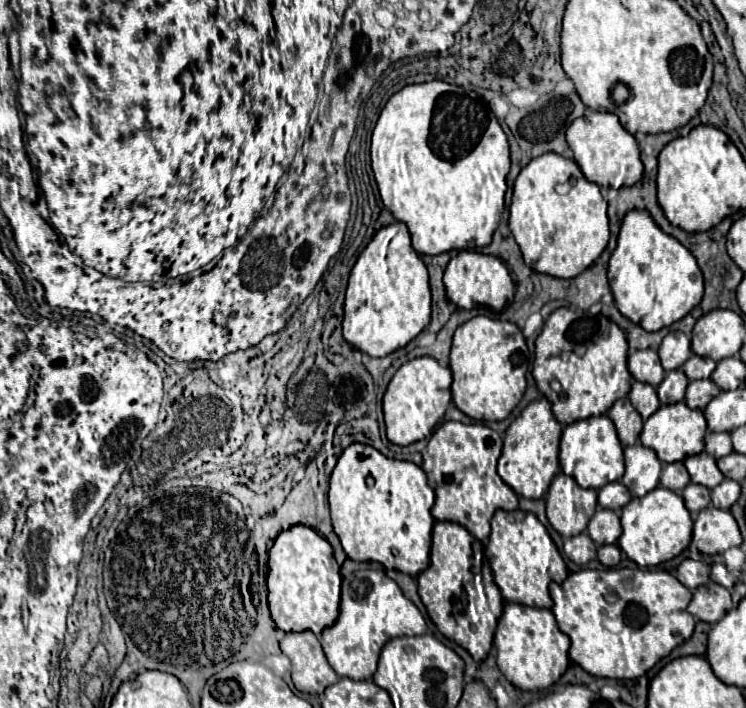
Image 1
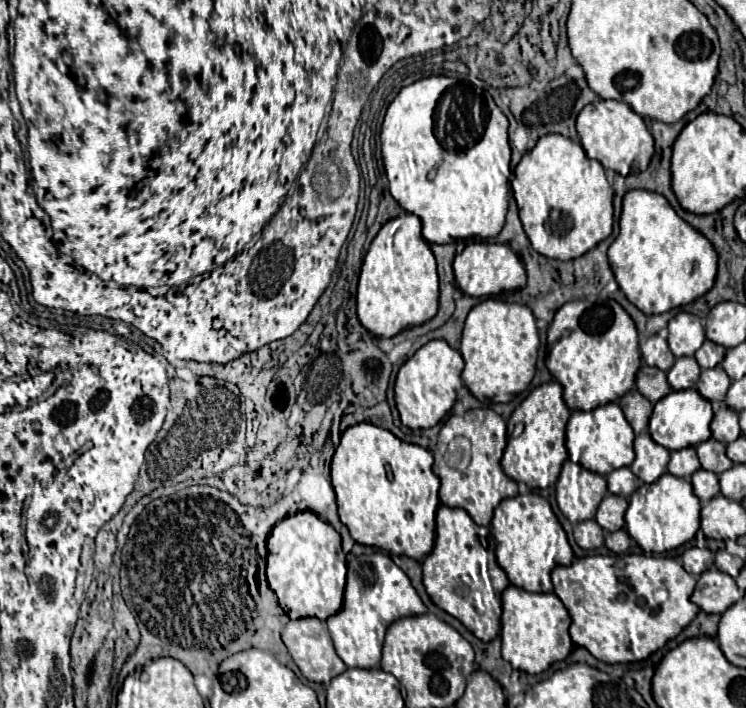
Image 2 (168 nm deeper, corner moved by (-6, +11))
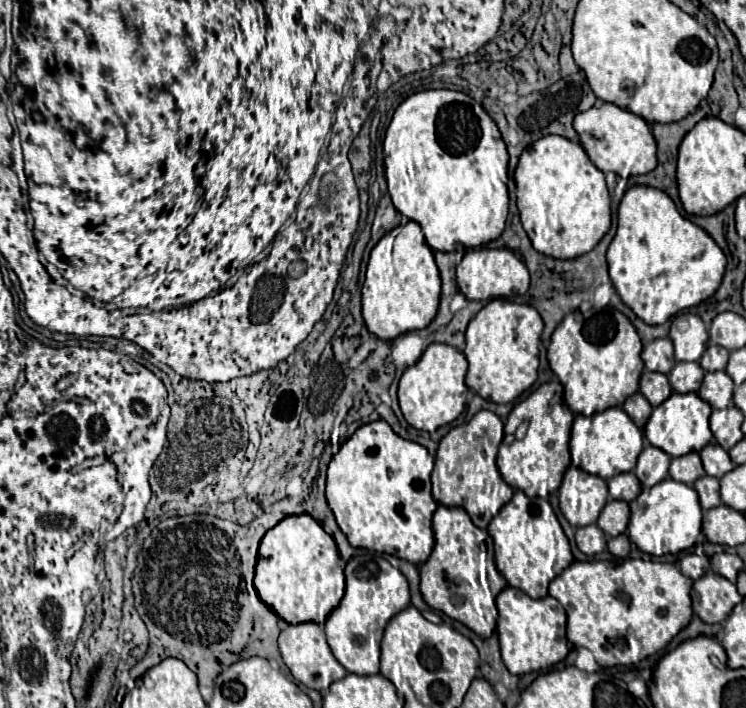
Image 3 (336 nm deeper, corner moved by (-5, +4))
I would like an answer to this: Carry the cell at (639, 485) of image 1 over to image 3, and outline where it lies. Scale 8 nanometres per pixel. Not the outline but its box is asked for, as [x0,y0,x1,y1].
[635,445,671,489]

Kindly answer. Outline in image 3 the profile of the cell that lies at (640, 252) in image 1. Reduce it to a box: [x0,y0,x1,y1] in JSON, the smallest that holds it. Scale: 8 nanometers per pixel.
[607,185,727,325]

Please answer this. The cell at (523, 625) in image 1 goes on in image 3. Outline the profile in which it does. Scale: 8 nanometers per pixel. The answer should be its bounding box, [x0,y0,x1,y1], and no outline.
[495,587,569,675]

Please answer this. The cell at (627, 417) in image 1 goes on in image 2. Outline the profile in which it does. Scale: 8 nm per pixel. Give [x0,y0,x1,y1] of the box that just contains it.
[620,390,652,436]

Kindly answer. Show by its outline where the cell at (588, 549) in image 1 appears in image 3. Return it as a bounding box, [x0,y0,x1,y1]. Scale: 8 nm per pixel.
[575,525,607,555]

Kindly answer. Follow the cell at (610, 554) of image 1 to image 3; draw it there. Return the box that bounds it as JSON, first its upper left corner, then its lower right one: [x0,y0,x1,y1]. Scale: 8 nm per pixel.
[607,533,631,559]

